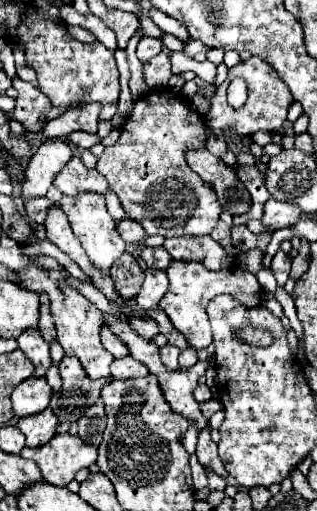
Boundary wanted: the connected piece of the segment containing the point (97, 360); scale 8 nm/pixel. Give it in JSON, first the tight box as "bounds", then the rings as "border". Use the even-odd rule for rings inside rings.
{"bounds":[16,263,114,379],"border":[[[28,263],[26,269],[16,271],[16,283],[34,291],[34,293],[48,293],[50,297],[50,313],[56,323],[58,343],[66,351],[66,355],[76,355],[80,363],[84,365],[90,379],[110,379],[110,363],[114,357],[104,349],[100,341],[100,329],[104,327],[104,319],[100,319],[100,311],[94,303],[90,303],[88,297],[84,297],[78,289],[70,287],[66,283],[66,271],[60,269],[44,269],[36,263]]]}

